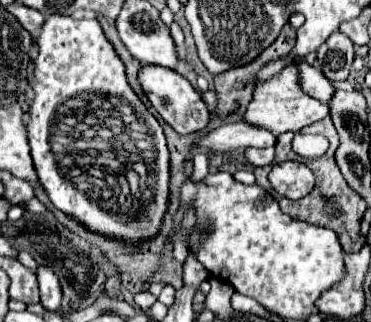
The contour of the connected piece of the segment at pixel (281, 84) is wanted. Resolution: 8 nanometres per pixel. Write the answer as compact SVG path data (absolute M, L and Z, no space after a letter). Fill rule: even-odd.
M290 64L286 66L286 70L274 74L274 78L268 78L266 82L260 82L256 86L254 100L248 104L244 120L260 128L268 128L274 134L282 134L286 130L302 130L304 126L310 126L324 116L328 116L328 106L302 92L302 88L298 86L298 66Z

